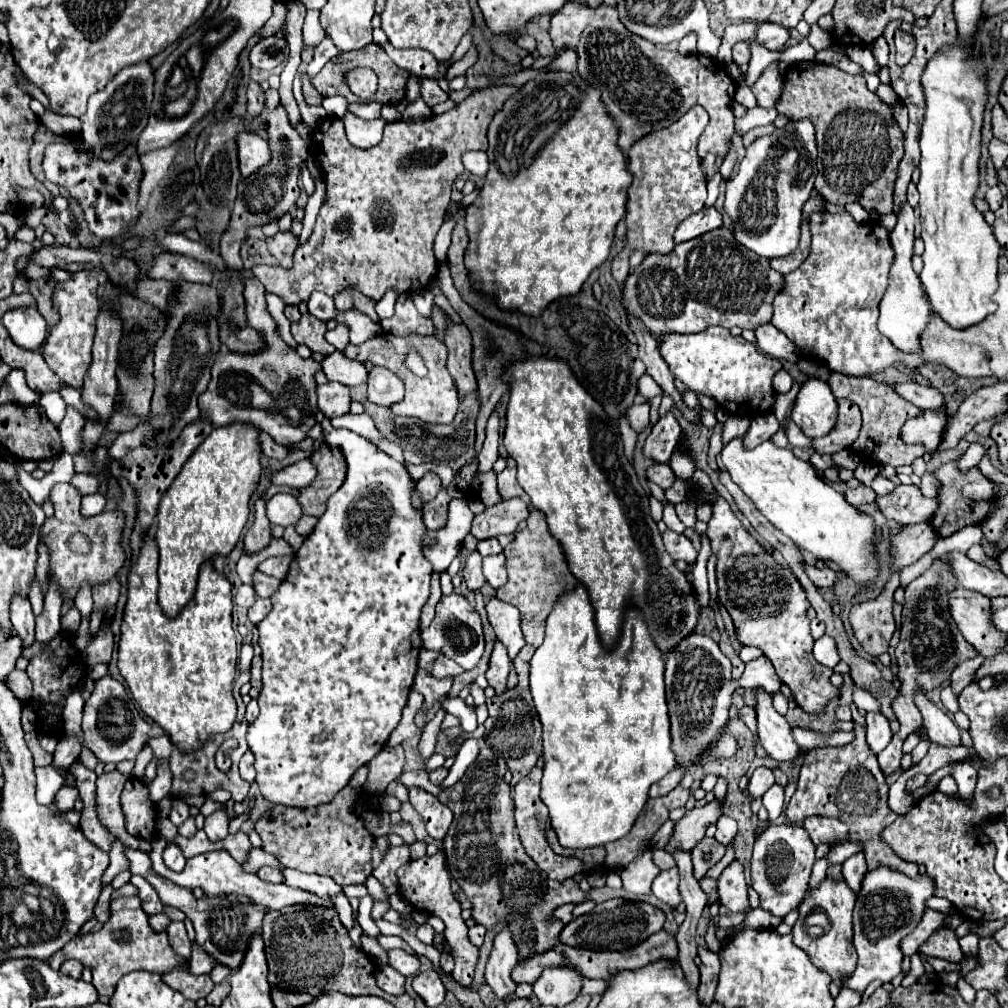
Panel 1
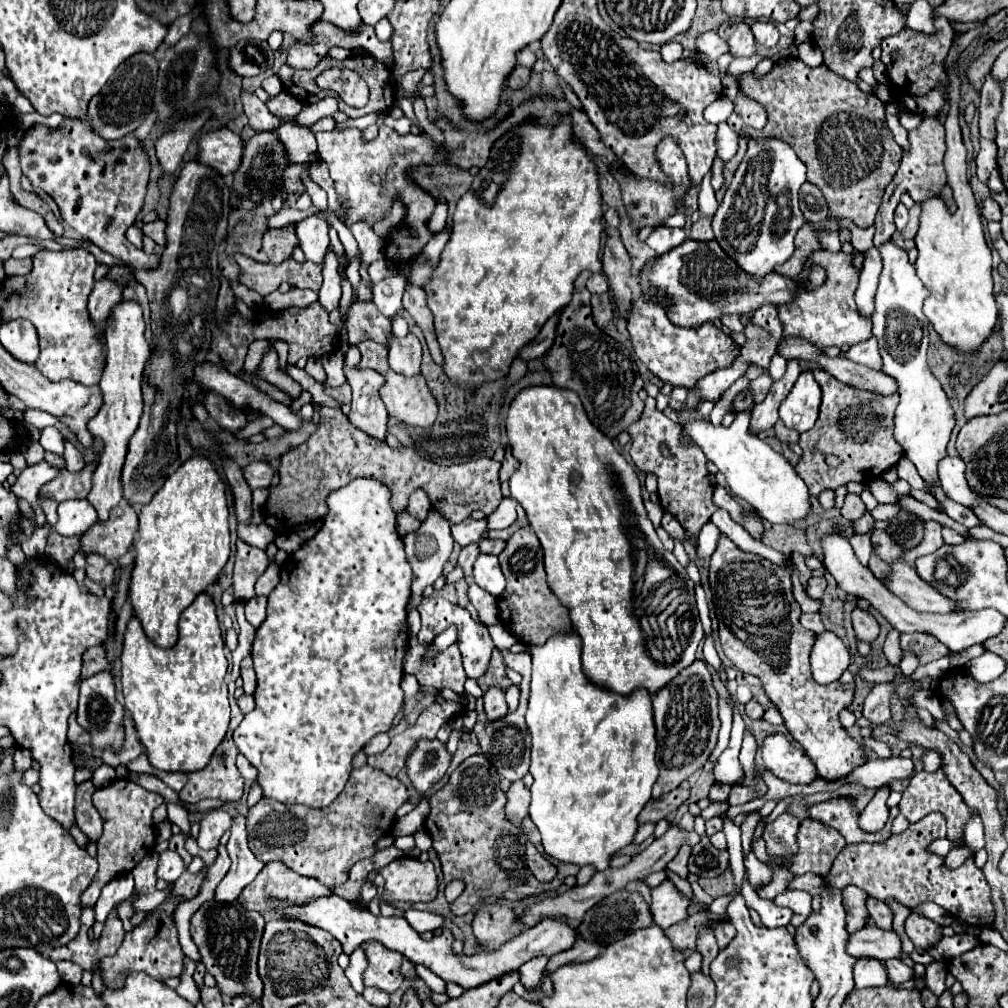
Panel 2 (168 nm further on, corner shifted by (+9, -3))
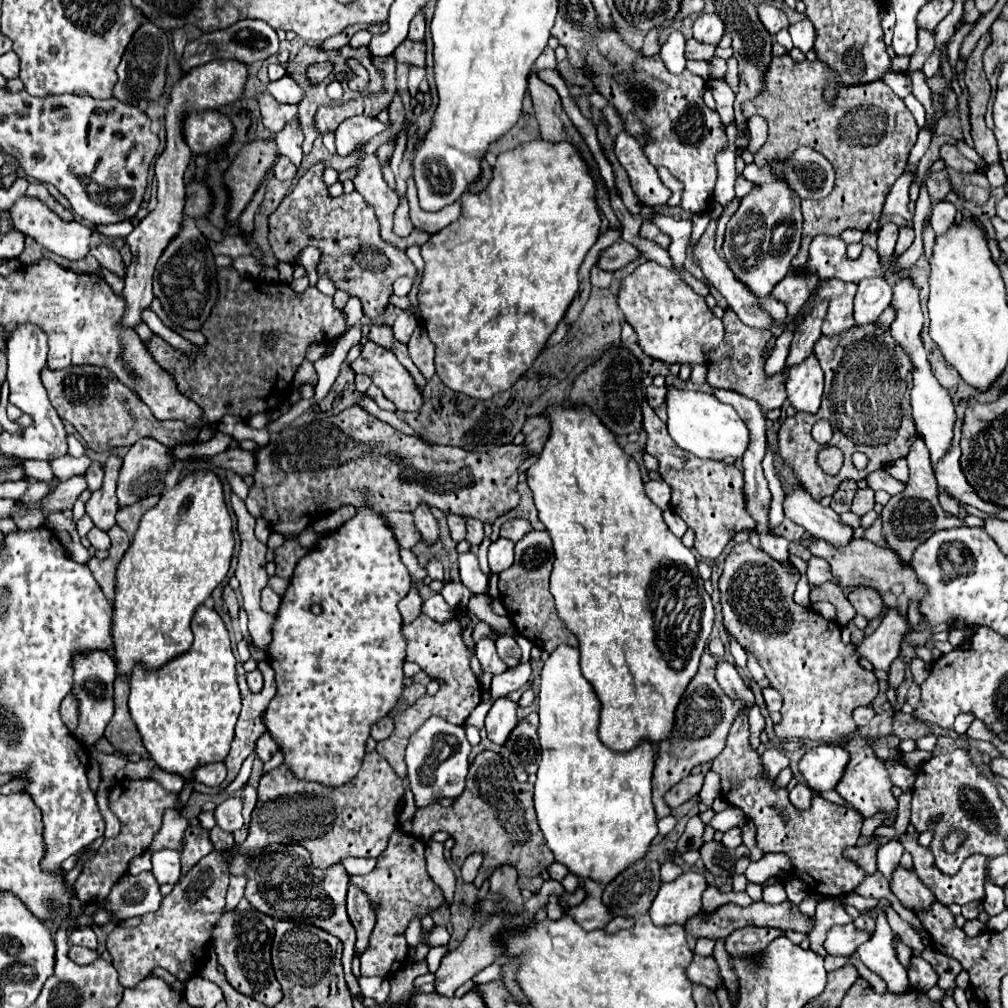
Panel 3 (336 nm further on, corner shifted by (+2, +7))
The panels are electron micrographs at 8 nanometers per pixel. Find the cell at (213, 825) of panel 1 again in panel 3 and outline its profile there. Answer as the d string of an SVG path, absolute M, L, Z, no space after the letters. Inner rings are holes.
M231 796L227 800L223 800L217 810L215 810L215 818L217 818L217 826L221 826L227 832L235 832L243 826L243 800L239 796Z

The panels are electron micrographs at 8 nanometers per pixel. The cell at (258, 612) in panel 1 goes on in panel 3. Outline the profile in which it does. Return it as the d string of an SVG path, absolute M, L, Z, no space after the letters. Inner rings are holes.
M267 586L263 590L263 596L261 596L261 608L269 614L277 614L279 612L279 606L281 606L281 598Z

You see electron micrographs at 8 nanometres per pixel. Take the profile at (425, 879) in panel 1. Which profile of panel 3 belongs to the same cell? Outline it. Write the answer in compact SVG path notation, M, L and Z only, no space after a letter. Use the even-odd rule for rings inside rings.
M397 828L383 854L377 858L373 872L365 876L351 876L351 884L363 890L375 908L375 928L371 934L371 948L361 956L361 976L387 978L403 968L407 960L405 930L413 918L423 918L445 904L441 888L431 880L425 866L425 844L413 834Z

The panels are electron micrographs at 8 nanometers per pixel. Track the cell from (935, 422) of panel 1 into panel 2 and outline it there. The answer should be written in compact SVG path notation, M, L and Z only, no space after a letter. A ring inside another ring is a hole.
M888 240L882 246L878 246L878 252L882 256L884 268L882 268L878 290L874 296L872 334L878 340L880 356L884 360L882 370L888 376L896 378L898 382L900 404L894 416L894 440L904 448L906 456L914 462L914 466L918 468L918 474L928 484L932 484L934 498L944 504L944 512L952 520L964 524L966 528L974 528L978 526L976 514L968 506L960 506L958 502L952 502L946 498L936 472L936 464L946 456L946 444L954 428L954 412L940 382L932 376L932 372L926 366L928 318L922 312L922 302L928 296L928 290L916 276L906 250L902 250L898 244Z

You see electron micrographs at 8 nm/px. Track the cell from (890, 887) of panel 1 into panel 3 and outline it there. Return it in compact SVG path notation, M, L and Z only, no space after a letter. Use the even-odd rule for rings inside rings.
M913 956L911 958L911 964L909 964L911 988L927 992L933 986L937 986L937 980L939 980L939 976L937 976L937 972L933 972L931 964L927 964L921 956Z

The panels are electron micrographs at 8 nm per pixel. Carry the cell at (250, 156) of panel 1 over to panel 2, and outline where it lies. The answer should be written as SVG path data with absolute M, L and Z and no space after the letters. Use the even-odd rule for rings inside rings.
M220 128L202 136L200 140L200 162L216 168L220 174L234 174L244 154L244 142L238 134L228 128Z

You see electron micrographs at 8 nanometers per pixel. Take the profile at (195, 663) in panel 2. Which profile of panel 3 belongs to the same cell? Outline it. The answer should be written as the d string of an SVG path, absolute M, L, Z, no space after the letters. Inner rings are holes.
M199 606L191 628L195 642L187 654L175 658L157 672L147 672L137 666L129 680L129 710L143 738L143 746L161 770L183 776L183 805L187 804L194 791L195 768L211 762L223 762L229 754L233 728L241 708L235 678L235 656L221 616L213 608Z

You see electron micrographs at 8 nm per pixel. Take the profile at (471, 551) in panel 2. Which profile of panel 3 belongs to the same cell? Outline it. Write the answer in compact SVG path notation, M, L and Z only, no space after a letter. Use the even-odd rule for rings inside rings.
M463 516L463 520L467 526L467 540L471 542L473 548L477 548L483 540L483 522L477 518L471 518L471 516Z

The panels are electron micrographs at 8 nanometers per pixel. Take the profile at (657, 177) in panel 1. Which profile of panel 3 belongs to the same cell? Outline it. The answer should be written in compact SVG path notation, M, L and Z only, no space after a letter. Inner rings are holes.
M597 266L591 270L591 284L593 284L593 286L607 288L609 282L611 282L611 272L605 272L605 270L597 268Z

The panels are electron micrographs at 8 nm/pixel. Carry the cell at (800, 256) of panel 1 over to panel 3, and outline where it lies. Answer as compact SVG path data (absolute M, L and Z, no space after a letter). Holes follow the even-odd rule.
M789 54L781 58L773 58L771 68L767 70L767 92L759 96L759 100L751 100L751 104L743 104L745 114L759 114L769 124L769 138L763 146L763 152L759 152L757 160L765 162L765 156L789 156L799 146L815 148L819 154L827 156L831 164L835 164L835 188L833 192L823 200L801 200L803 210L803 240L801 250L793 260L793 268L803 268L809 258L809 244L817 234L831 234L839 236L845 228L861 228L867 230L869 222L879 220L883 212L885 198L889 194L889 188L895 184L895 180L905 172L909 152L913 144L917 142L917 122L905 102L883 82L877 84L863 84L859 88L841 88L837 102L833 106L825 104L823 100L823 88L829 80L829 72L825 64L819 64L819 60L803 60L801 64L795 64Z

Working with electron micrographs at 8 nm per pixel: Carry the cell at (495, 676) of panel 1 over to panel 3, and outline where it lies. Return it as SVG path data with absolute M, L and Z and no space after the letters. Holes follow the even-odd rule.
M509 698L497 700L485 718L487 738L499 746L505 746L505 742L509 740L509 734L517 724L519 724L517 704L511 702Z

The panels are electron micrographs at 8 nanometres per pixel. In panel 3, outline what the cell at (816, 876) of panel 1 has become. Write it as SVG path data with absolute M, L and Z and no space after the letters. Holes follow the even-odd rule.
M781 884L763 886L763 900L769 904L779 904L785 900L785 888Z

